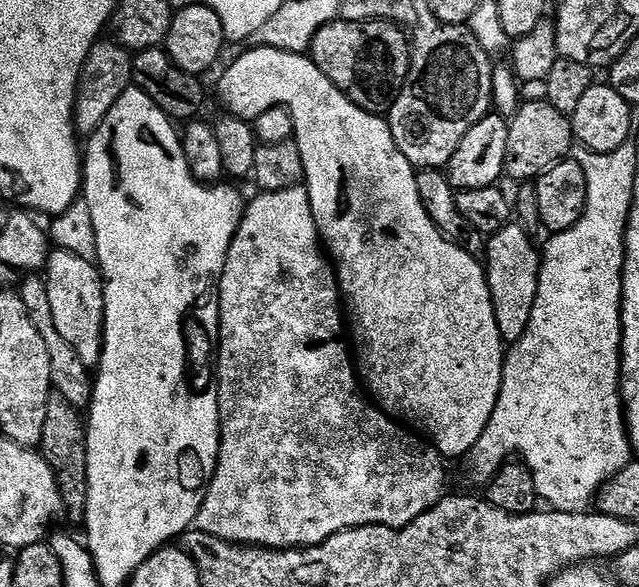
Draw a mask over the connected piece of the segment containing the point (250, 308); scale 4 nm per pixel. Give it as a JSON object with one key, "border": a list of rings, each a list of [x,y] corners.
{"border":[[[301,185],[281,191],[266,191],[257,196],[253,203],[251,200],[244,208],[244,215],[240,218],[240,224],[232,238],[224,272],[220,278],[220,360],[217,361],[214,372],[220,406],[220,452],[214,477],[204,492],[204,500],[194,524],[195,530],[210,533],[227,543],[271,547],[273,551],[282,551],[297,547],[317,547],[332,535],[337,535],[339,531],[348,531],[351,527],[410,525],[415,519],[422,517],[422,513],[429,511],[445,494],[445,460],[431,443],[401,425],[392,416],[385,415],[362,390],[362,383],[354,366],[354,355],[346,338],[340,284],[333,264],[322,250],[320,231],[310,209],[308,188]]]}

